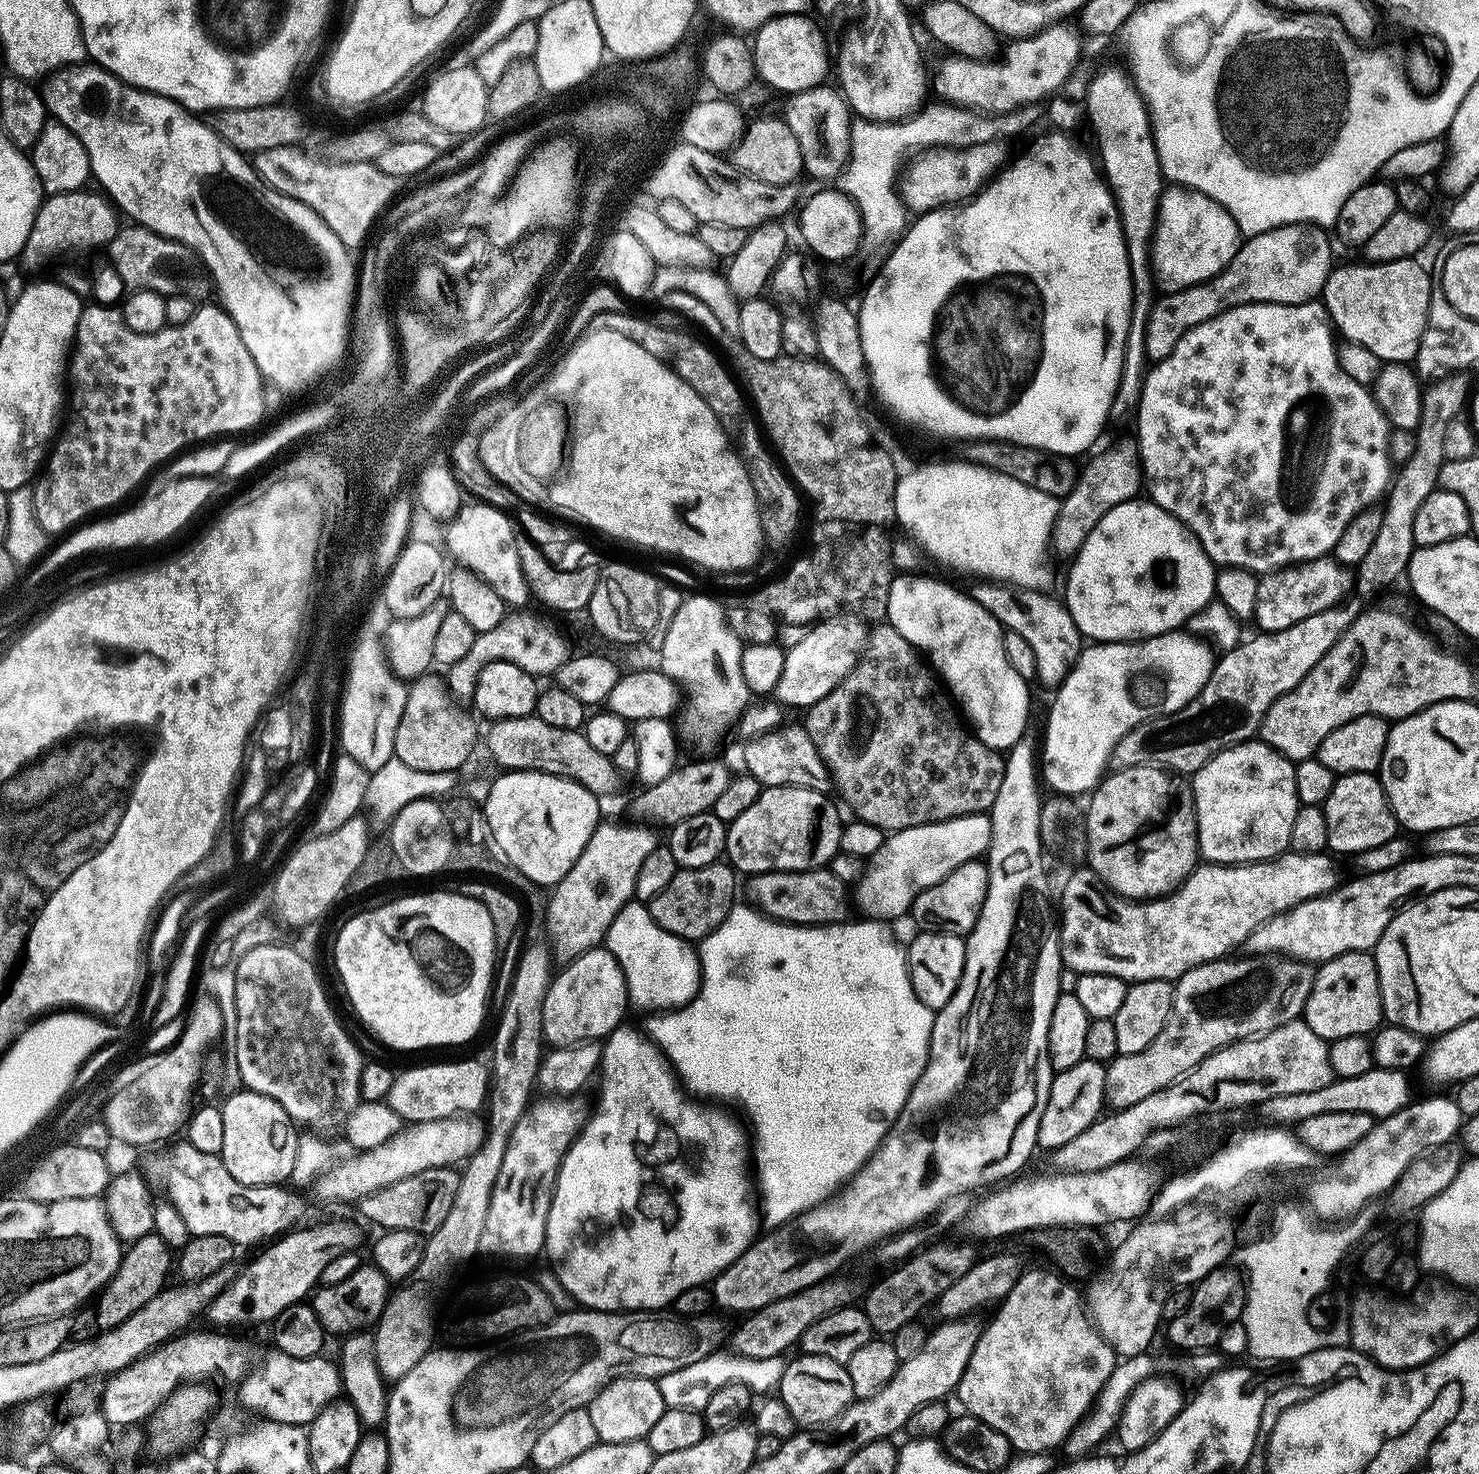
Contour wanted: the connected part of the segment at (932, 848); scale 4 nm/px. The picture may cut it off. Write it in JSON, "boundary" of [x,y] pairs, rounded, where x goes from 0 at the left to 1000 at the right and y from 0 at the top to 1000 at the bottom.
{"boundary":[[[659,551],[655,554],[643,554],[641,556],[638,556],[634,559],[624,559],[623,560],[615,560],[613,563],[607,563],[602,565],[598,569],[598,573],[588,582],[585,594],[587,597],[581,597],[578,600],[577,609],[581,613],[584,611],[584,605],[590,605],[590,597],[592,597],[592,602],[595,602],[595,613],[598,613],[598,619],[595,619],[596,626],[602,626],[608,621],[616,619],[617,611],[623,607],[629,601],[637,598],[640,593],[648,590],[657,583],[662,583],[667,579],[671,573],[671,557],[667,553]]]}

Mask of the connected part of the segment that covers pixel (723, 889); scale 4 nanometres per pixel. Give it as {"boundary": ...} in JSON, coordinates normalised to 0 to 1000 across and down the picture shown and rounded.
{"boundary":[[[485,585],[474,589],[458,588],[450,604],[437,611],[438,617],[448,631],[453,631],[453,634],[466,639],[473,639],[491,623],[498,613],[498,596],[498,590],[492,585]]]}

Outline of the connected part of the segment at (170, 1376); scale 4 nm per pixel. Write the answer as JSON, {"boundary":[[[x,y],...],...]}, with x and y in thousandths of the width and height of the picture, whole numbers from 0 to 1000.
{"boundary":[[[129,904],[121,906],[99,920],[95,921],[87,928],[83,928],[82,930],[72,934],[73,940],[70,942],[70,947],[69,944],[69,955],[74,967],[78,968],[79,966],[81,970],[95,967],[95,965],[97,967],[101,962],[105,961],[113,950],[124,940],[133,940],[138,938],[135,936],[141,936],[143,939],[158,939],[160,940],[171,930],[172,924],[170,925],[170,922],[172,921],[173,917],[166,910],[159,909],[157,906],[145,906],[143,904]]]}

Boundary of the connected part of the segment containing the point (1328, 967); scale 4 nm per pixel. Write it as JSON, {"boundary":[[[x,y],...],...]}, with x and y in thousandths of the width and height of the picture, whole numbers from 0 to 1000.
{"boundary":[[[927,645],[911,646],[896,651],[889,657],[890,663],[884,678],[882,680],[880,691],[897,706],[913,703],[925,703],[934,697],[936,680],[932,666],[930,650]]]}

